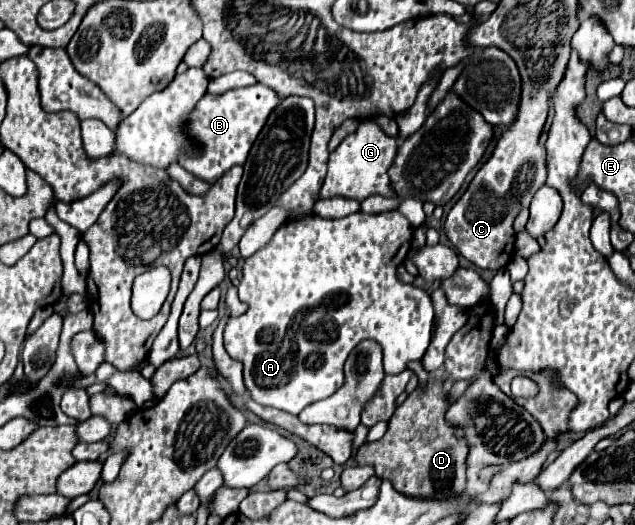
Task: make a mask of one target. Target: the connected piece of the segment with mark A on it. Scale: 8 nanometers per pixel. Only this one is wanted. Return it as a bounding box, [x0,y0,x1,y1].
[225,210,433,414]

